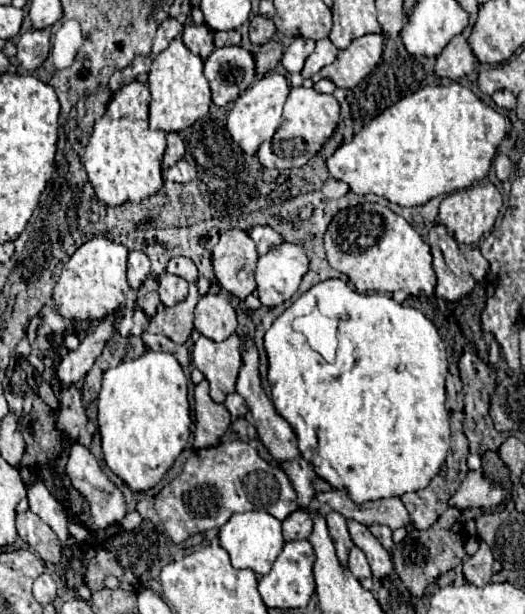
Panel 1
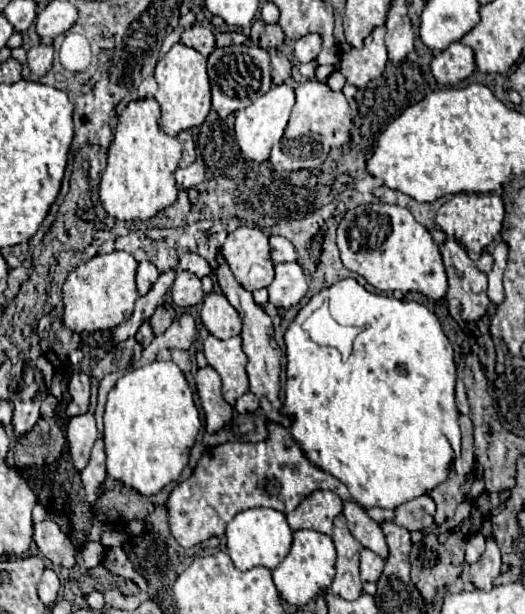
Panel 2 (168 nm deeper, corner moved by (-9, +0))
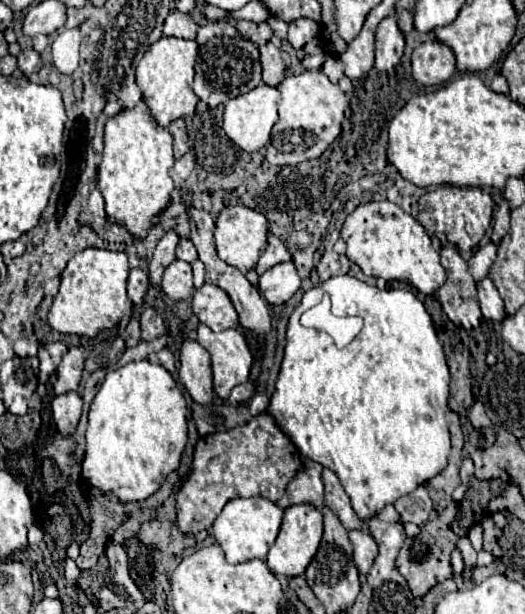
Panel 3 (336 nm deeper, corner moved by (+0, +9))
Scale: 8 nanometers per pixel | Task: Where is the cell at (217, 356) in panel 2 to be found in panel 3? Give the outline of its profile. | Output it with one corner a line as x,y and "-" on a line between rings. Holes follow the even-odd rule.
206,324
198,326
198,344
210,352
214,372
214,392
228,398
230,390
250,380
252,352
238,330
212,332

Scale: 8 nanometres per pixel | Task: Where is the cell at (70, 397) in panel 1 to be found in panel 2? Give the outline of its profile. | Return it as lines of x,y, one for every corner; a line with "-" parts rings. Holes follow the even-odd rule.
83,371
75,373
69,381
69,403
67,403
67,417
83,415
89,407
89,375

